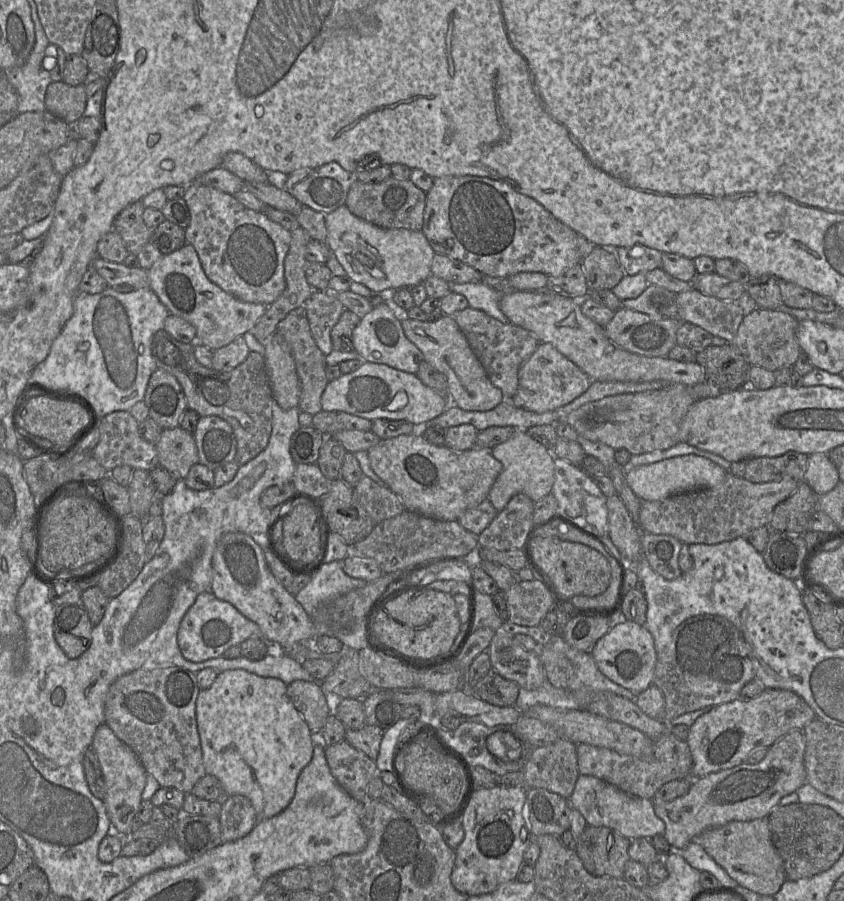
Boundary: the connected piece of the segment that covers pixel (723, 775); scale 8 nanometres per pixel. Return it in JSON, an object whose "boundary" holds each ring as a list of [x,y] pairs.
{"boundary":[[[792,730],[772,746],[757,764],[741,763],[732,768],[694,778],[688,793],[669,802],[654,802],[655,814],[664,822],[664,838],[674,851],[681,851],[702,832],[732,821],[752,821],[768,817],[782,797],[806,784],[805,738],[802,730]]]}

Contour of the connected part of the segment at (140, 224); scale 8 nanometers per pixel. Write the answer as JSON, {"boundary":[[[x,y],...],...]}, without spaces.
{"boundary":[[[137,201],[123,209],[114,221],[114,230],[121,236],[129,253],[137,254],[151,240],[152,231],[143,221],[145,206]]]}

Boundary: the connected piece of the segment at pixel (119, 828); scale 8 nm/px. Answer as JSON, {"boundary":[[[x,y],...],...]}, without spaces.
{"boundary":[[[101,724],[93,737],[93,747],[106,783],[105,806],[112,824],[112,831],[124,835],[131,831],[131,823],[142,802],[147,782],[147,772],[134,751],[122,742],[106,724]]]}

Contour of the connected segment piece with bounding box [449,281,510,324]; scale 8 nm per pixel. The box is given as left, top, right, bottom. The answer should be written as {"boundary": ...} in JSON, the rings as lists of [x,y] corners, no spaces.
{"boundary":[[[449,283],[451,292],[455,292],[466,297],[468,307],[481,310],[496,320],[507,324],[509,319],[503,314],[499,307],[500,300],[505,292],[497,290],[486,283]]]}

